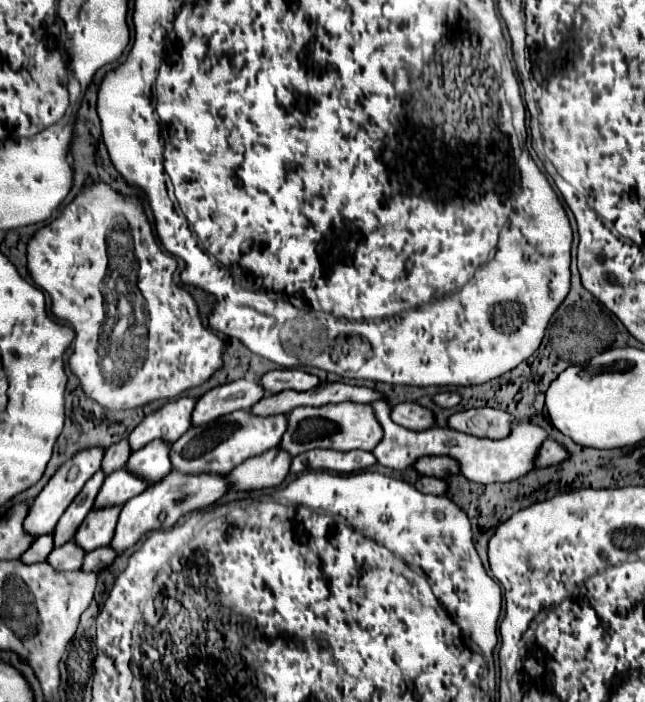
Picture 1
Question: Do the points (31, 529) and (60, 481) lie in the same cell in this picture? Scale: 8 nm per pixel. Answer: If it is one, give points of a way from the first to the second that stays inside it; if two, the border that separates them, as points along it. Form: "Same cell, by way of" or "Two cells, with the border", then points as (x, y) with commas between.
Same cell, by way of (49, 505)

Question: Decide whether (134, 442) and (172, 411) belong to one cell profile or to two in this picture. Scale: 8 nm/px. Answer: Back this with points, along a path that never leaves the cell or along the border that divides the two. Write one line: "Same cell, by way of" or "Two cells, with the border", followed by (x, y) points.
Same cell, by way of (155, 430)

